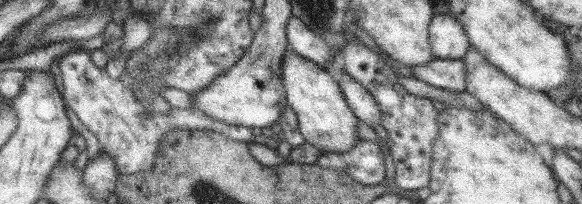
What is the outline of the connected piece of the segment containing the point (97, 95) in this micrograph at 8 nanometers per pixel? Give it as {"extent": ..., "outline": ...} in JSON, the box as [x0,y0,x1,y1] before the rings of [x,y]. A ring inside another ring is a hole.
{"extent":[58,51,254,175],"outline":[[[89,51],[67,52],[59,57],[58,68],[61,73],[63,86],[63,98],[65,104],[75,113],[79,122],[90,130],[98,140],[101,150],[109,153],[115,161],[116,169],[121,175],[135,175],[139,171],[149,171],[154,164],[154,154],[159,150],[158,142],[164,132],[178,128],[183,130],[212,130],[224,134],[231,140],[237,142],[250,143],[254,135],[249,127],[227,124],[205,116],[197,109],[177,109],[171,108],[167,114],[161,112],[147,111],[142,102],[134,98],[132,91],[119,79],[110,78],[104,69],[93,65],[89,57]]]}

